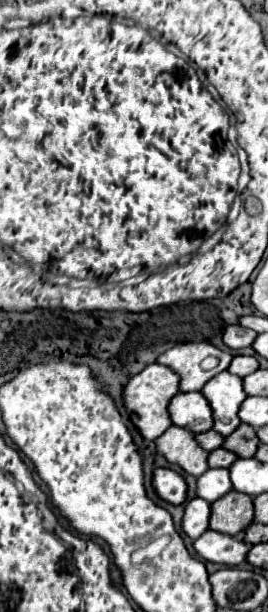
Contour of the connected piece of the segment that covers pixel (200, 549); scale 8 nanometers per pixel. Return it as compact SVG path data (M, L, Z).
M206 531L200 539L194 541L196 553L212 563L226 563L226 565L240 565L252 545L244 543L242 539L234 539L232 535L224 535L218 531Z

